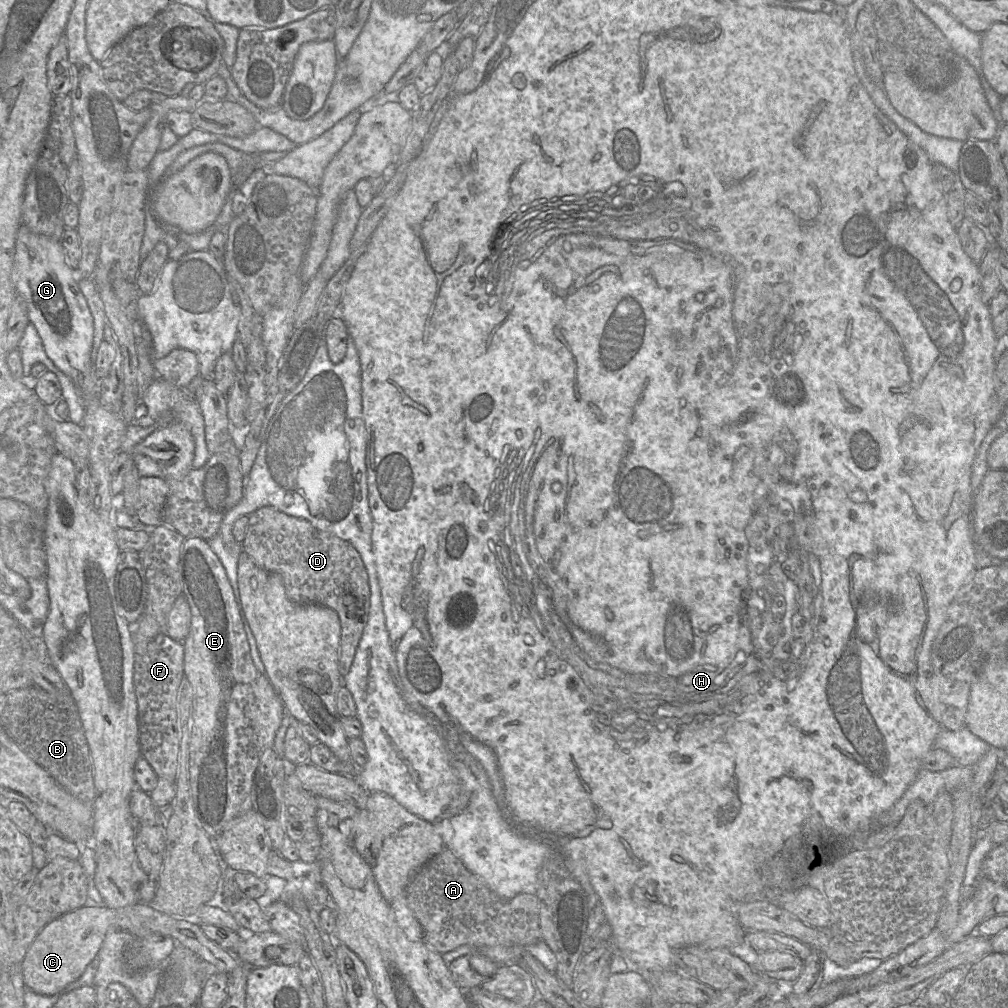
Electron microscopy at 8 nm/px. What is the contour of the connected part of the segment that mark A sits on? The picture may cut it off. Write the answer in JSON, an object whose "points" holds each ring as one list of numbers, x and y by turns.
{"points":[[448,848,428,860,413,875,406,888,406,900,423,928,423,941,439,954,462,945,525,947,542,940,536,894,518,894,512,899,499,897]]}

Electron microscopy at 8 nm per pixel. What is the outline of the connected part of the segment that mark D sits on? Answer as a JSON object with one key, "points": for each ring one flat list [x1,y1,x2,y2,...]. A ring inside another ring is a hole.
{"points":[[270,506,262,507,248,516,248,529,242,542,244,552,264,570,279,574,287,596,295,603,318,604,337,613,341,625,339,668,343,678,351,669,370,611,368,573,359,553,347,541,315,528,305,519,289,516]]}

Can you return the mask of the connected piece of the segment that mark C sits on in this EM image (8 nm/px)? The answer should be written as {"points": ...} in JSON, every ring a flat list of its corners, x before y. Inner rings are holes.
{"points":[[136,903,120,909,106,906,86,906,71,911,46,925,30,946,21,964,26,989,41,995,55,995,77,980,97,956,110,929,128,931,136,938,153,934,169,936,210,963,218,972,230,974,238,965,238,959,227,950,209,940,199,924,166,915,149,904]]}

